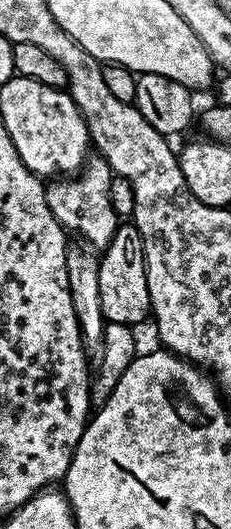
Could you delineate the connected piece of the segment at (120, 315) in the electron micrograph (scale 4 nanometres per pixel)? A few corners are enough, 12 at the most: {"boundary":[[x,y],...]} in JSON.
{"boundary":[[120,223],[99,257],[108,324],[151,316],[143,239]]}

